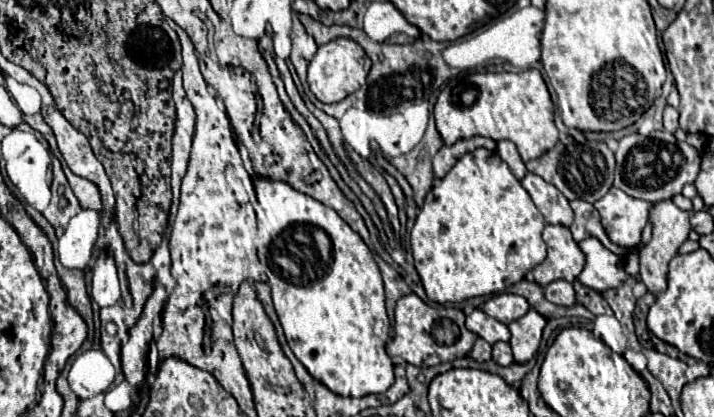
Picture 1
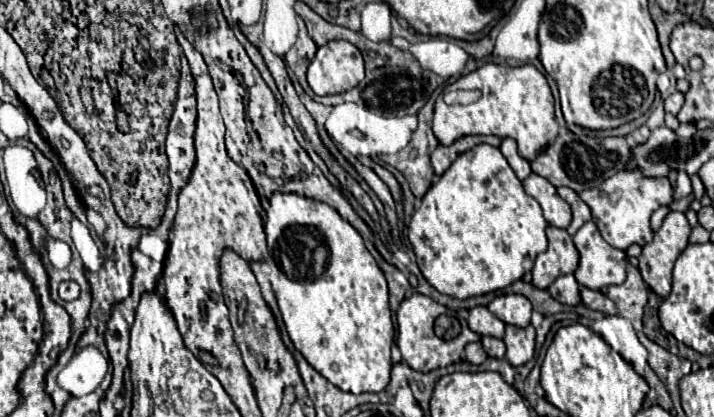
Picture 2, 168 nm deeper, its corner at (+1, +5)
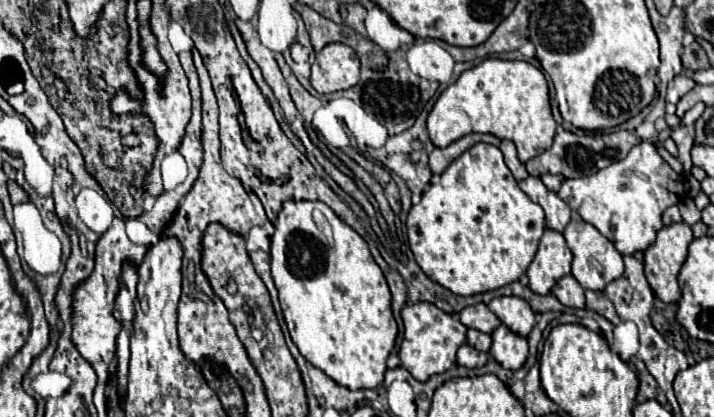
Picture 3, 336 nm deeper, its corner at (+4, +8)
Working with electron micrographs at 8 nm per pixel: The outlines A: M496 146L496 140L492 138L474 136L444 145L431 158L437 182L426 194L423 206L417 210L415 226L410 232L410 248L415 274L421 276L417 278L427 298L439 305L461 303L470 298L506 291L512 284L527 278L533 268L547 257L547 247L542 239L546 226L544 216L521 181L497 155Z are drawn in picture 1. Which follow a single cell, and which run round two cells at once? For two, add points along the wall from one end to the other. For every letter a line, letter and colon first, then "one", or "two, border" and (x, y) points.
A: two, border (495, 151), (485, 147), (477, 147), (465, 153), (437, 180)

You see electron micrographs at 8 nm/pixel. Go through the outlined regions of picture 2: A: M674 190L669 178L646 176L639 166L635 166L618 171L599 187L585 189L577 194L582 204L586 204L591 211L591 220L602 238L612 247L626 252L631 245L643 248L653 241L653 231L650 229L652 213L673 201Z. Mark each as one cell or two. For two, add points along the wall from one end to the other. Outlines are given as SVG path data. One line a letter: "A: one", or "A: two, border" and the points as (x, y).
A: one

